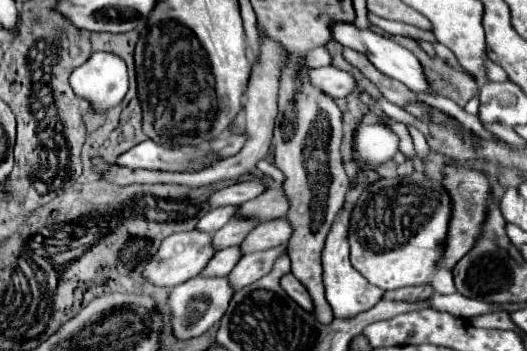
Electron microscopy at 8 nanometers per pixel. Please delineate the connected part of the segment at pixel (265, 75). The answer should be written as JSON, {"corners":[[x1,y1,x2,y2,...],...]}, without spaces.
{"corners":[[259,30,259,56,253,60,251,66,251,76,249,76,249,84,247,84,247,92,245,92,245,112,247,112,247,142,241,148,239,154,235,154,233,158,225,158,209,168,203,168,199,172,149,172,149,170,129,170,129,168,109,168,109,164,105,164,103,160,95,158,93,164,103,170,103,176,107,182,113,184,159,184,159,182,169,182,169,184,187,184,187,186,205,186,205,184,213,184,219,180,229,180,229,178,237,178,241,174,247,174,251,168,255,168,255,164,267,154,271,138,273,138,273,122,277,116,277,90,279,90,279,78,281,78,281,70,283,66,289,62,289,54,285,52,285,48,281,44,277,44,275,40,271,40,265,32]]}

